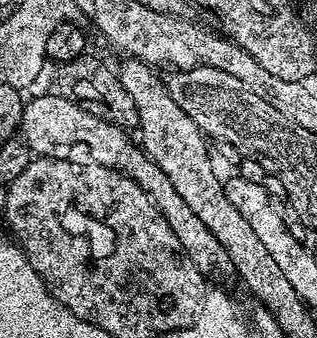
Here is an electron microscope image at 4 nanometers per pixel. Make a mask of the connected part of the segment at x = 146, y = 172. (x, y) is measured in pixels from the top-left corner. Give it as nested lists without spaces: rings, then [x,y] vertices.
[[[56,93],[50,95],[37,95],[32,100],[26,102],[21,114],[21,125],[19,128],[20,138],[25,143],[34,156],[46,159],[64,159],[72,157],[77,161],[88,161],[95,165],[103,165],[131,177],[153,199],[153,203],[163,213],[167,225],[175,232],[175,237],[179,237],[179,245],[187,249],[187,257],[195,261],[195,269],[207,277],[213,275],[230,274],[233,271],[231,261],[227,257],[227,249],[215,241],[211,229],[203,225],[199,218],[195,217],[194,211],[179,197],[178,190],[171,185],[171,180],[167,174],[152,160],[136,142],[128,139],[126,132],[117,127],[114,123],[109,123],[106,119],[101,119],[88,107],[81,106],[73,99],[64,99]]]

